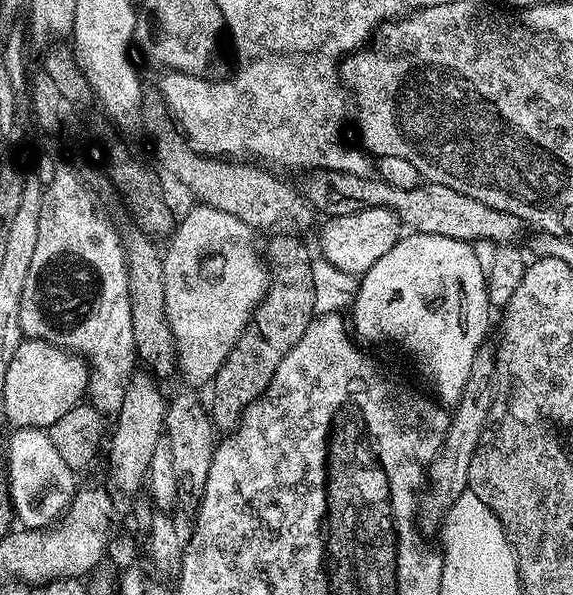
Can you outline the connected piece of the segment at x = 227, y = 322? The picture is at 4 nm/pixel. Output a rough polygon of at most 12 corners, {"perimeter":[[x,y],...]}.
{"perimeter":[[193,204],[161,254],[177,372],[210,385],[269,286],[258,235]]}

